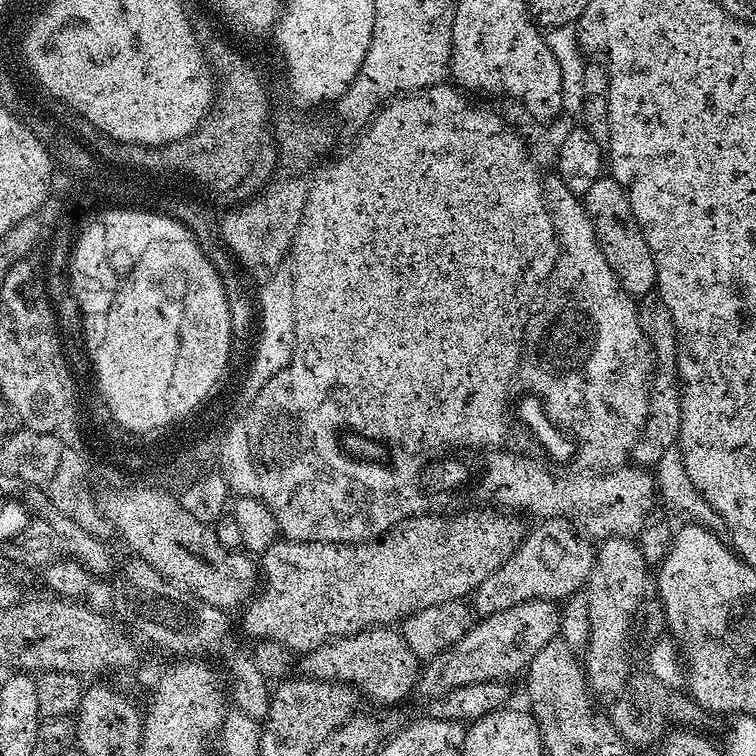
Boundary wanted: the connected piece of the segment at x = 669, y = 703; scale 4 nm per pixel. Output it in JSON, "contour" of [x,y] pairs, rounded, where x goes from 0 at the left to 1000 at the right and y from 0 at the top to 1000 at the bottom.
{"contour":[[[861,892],[851,893],[847,896],[843,893],[832,903],[824,919],[808,933],[811,937],[807,956],[827,981],[843,987],[841,984],[865,983],[864,985],[866,985],[869,981],[877,980],[886,963],[884,952],[890,952],[890,959],[894,960],[919,959],[915,956],[929,946],[929,938],[914,919],[899,913],[882,910],[876,902],[865,898]]]}

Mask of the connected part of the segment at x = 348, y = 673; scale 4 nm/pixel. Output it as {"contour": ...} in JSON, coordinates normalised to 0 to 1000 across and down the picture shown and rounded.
{"contour":[[[516,828],[481,831],[462,841],[434,847],[414,862],[401,864],[399,873],[401,893],[414,894],[418,899],[446,899],[463,905],[480,919],[483,915],[489,925],[504,926],[508,931],[534,925],[554,901],[554,869],[538,854],[530,835]]]}

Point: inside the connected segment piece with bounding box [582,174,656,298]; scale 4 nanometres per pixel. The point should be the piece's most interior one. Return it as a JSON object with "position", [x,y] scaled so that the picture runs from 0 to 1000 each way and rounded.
{"position":[819,313]}

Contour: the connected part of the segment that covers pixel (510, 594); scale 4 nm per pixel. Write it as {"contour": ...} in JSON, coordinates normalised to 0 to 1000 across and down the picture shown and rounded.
{"contour":[[[739,685],[716,687],[704,701],[704,713],[689,717],[681,738],[659,749],[659,754],[653,754],[653,759],[624,784],[622,799],[631,816],[675,807],[675,802],[685,802],[685,796],[697,794],[741,796],[776,774],[783,746],[788,742],[784,716],[769,706],[757,689]]]}

